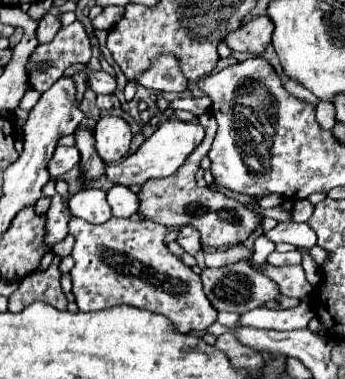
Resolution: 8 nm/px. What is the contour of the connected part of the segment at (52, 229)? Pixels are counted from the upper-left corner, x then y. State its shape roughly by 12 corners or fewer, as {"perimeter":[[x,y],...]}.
{"perimeter":[[51,179],[43,187],[51,207],[47,211],[47,239],[53,247],[69,233],[69,209]]}

